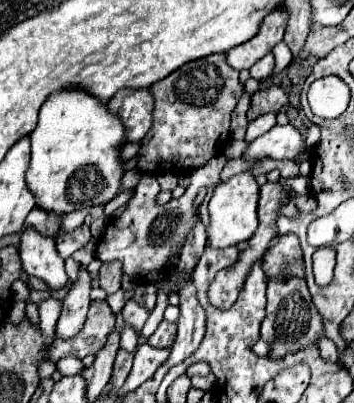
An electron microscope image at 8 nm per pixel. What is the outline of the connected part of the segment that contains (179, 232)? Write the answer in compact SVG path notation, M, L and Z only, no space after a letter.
M221 155L213 157L207 165L191 173L191 185L185 189L185 193L179 199L171 199L165 205L156 203L155 190L160 190L156 177L144 173L123 215L111 219L111 223L107 225L107 231L97 245L97 259L101 259L103 263L111 263L115 259L121 261L123 273L137 281L147 281L147 277L155 271L161 273L169 265L173 249L185 245L193 225L199 221L199 209L195 209L193 205L197 193L203 187L209 187L209 189L215 187L221 181L219 173L223 167L225 167L225 159Z

